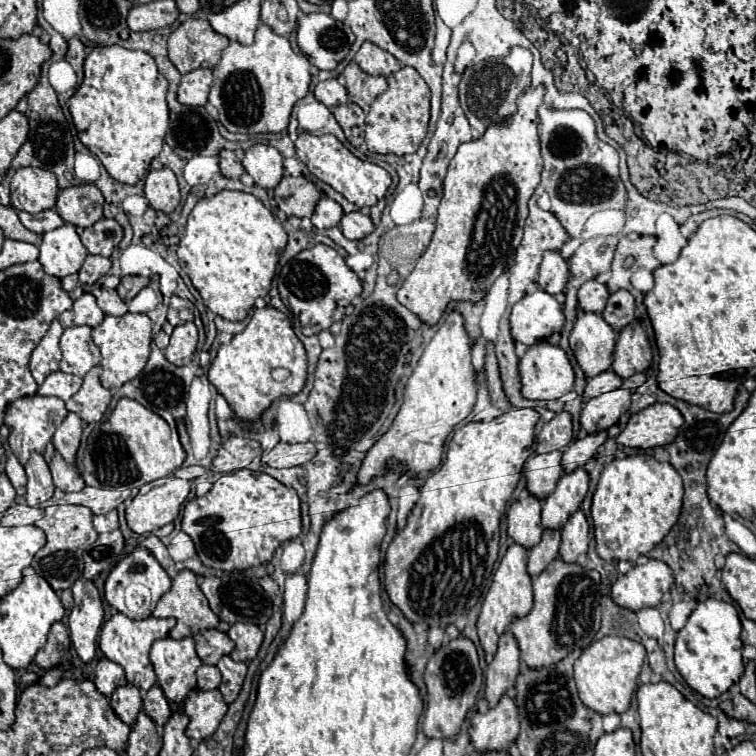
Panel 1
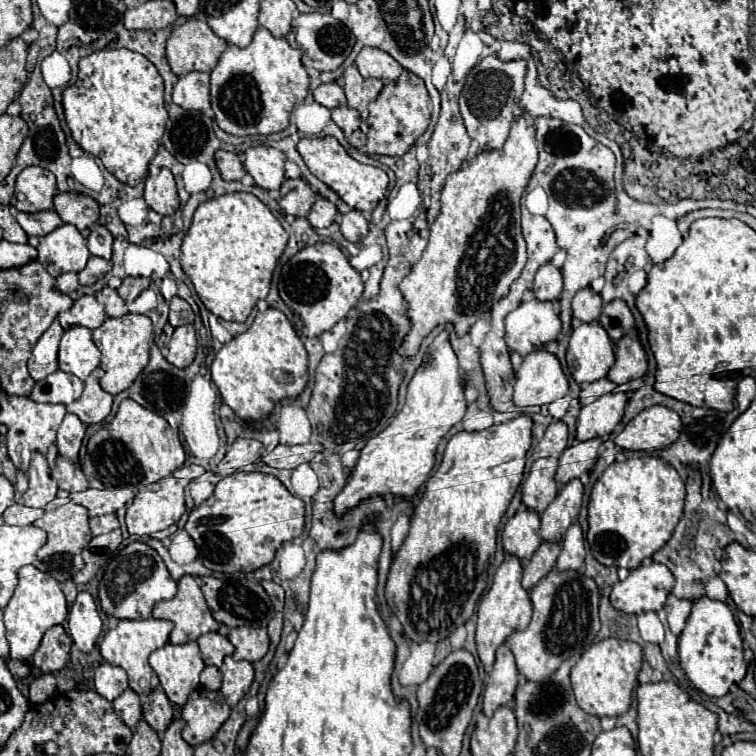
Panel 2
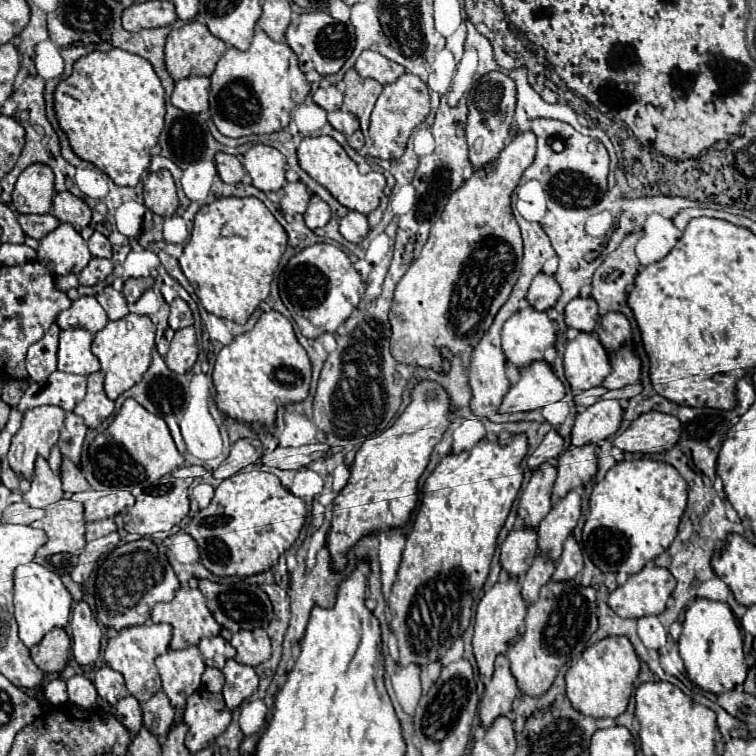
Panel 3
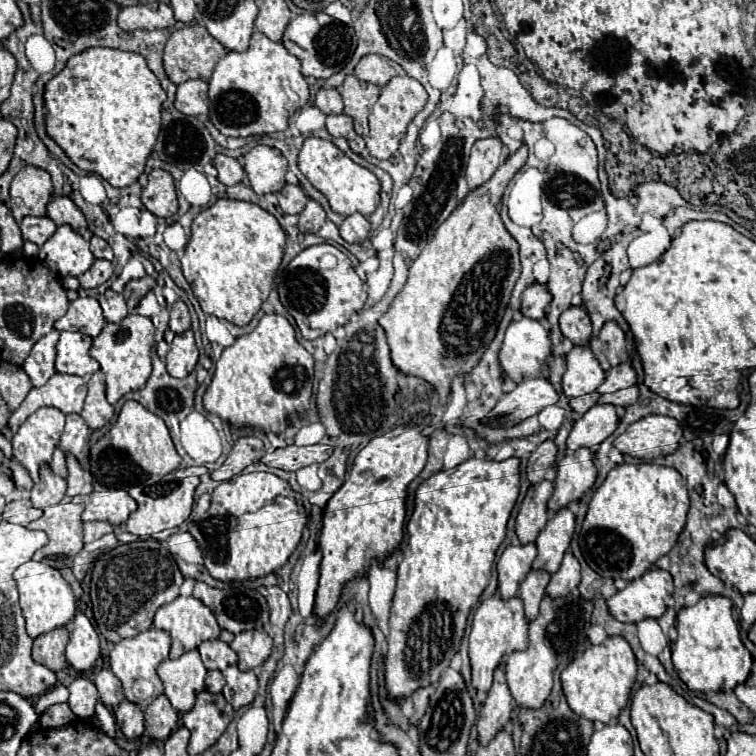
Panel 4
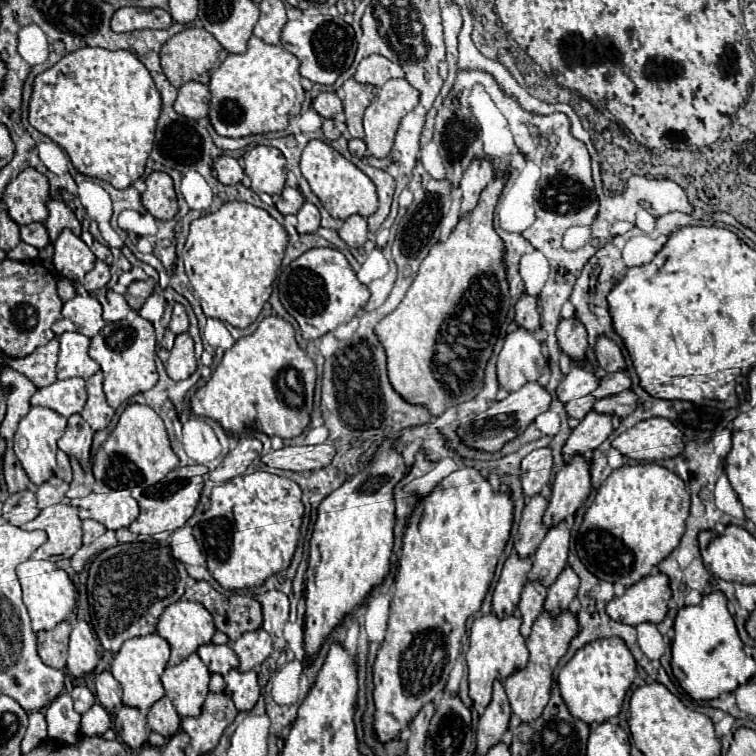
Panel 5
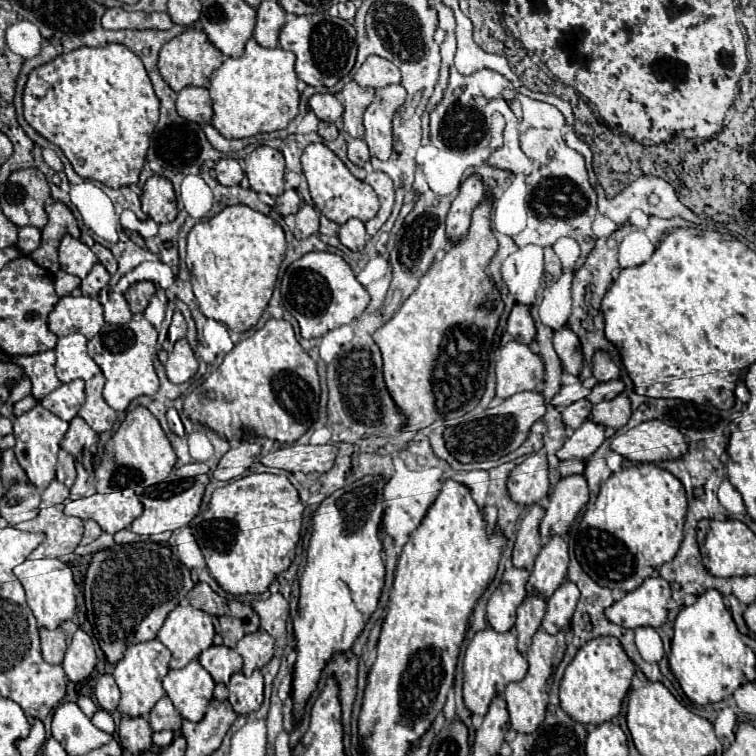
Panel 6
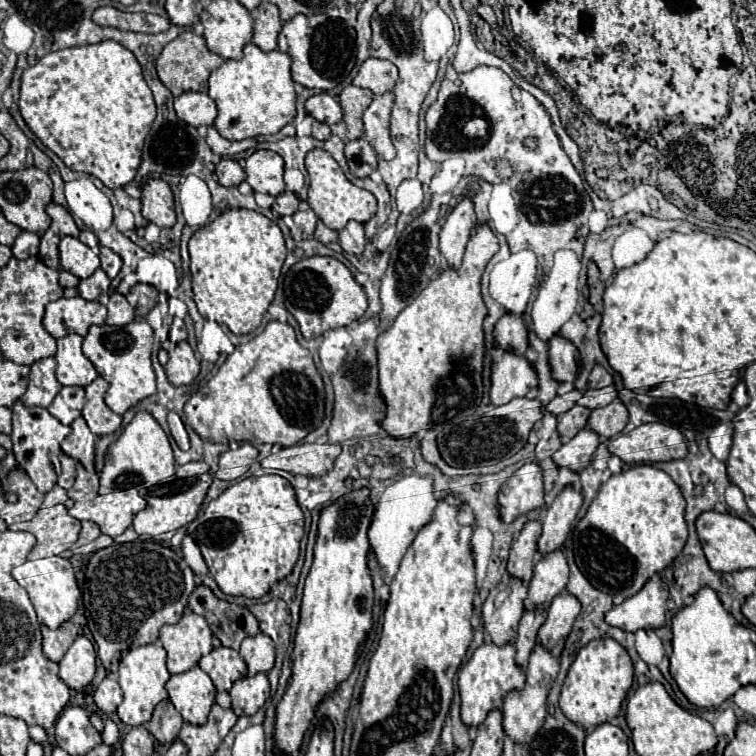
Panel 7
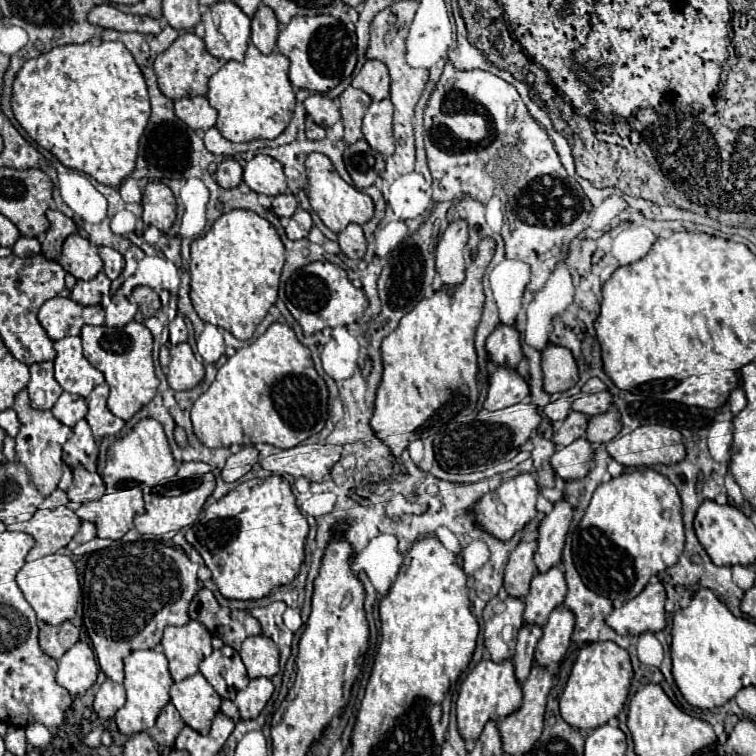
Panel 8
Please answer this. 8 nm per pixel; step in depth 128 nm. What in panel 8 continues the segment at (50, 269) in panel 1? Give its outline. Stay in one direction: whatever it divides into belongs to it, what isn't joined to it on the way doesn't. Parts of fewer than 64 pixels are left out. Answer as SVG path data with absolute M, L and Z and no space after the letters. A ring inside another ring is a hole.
M72 234L64 240L58 264L78 280L92 280L102 270L98 246L80 234Z

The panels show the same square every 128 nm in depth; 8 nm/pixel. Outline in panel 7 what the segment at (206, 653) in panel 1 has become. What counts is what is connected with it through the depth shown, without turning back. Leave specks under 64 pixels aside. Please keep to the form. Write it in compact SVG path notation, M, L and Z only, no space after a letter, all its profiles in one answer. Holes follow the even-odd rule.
M224 646L202 656L198 666L212 678L218 692L228 692L236 680L246 676L246 664L242 656L236 650Z

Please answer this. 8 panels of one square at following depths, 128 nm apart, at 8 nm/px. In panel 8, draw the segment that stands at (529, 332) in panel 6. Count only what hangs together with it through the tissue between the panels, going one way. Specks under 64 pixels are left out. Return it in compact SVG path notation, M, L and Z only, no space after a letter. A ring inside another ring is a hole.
M498 324L486 340L486 350L496 364L510 364L510 368L516 368L522 358L518 330L514 326Z

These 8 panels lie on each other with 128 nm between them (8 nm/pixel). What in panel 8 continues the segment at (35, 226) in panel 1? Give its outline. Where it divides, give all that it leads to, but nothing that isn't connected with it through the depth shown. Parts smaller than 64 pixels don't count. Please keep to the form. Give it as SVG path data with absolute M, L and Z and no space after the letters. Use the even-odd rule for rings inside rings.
M20 236L18 242L12 246L12 252L18 258L28 258L32 254L40 254L40 242L36 238L28 238L28 236Z

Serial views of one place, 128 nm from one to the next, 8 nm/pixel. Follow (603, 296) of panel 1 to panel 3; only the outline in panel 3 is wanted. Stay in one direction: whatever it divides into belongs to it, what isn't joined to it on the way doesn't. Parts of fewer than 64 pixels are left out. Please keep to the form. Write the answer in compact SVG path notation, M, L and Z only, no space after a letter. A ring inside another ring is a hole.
M592 296L574 298L566 306L566 326L580 332L592 332L598 322L598 304Z

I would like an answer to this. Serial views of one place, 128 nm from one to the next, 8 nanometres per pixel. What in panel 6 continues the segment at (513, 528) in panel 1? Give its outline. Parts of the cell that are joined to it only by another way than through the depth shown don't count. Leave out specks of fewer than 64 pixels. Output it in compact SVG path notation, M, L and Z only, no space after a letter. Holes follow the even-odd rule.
M508 566L502 578L502 584L496 588L492 598L488 600L488 624L496 632L508 632L514 626L516 610L526 596L526 580L528 570Z

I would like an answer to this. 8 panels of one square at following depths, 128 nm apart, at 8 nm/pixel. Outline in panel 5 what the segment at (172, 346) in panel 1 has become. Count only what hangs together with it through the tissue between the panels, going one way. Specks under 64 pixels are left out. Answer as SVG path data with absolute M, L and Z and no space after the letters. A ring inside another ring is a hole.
M188 332L176 336L174 348L170 350L170 358L166 362L166 372L172 380L184 380L196 372L194 342Z

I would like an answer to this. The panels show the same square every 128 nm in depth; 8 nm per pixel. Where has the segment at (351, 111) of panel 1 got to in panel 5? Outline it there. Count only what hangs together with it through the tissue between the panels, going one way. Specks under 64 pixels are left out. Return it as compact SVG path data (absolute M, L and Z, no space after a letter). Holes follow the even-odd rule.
M326 120L324 126L322 126L322 130L324 130L324 136L328 140L336 140L338 136L342 136L346 132L346 124L340 122L340 120Z

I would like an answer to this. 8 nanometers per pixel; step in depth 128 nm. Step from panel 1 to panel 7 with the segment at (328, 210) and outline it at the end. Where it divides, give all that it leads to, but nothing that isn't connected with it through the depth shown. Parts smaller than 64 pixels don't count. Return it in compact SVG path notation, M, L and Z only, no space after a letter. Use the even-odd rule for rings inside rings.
M308 208L308 210L300 210L293 215L294 226L290 229L291 236L295 241L301 241L310 238L314 234L318 216Z

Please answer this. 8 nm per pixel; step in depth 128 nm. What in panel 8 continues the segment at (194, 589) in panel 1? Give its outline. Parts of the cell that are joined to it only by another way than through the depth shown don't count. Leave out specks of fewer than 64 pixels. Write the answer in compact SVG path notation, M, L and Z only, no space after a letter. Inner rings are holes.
M190 620L184 626L164 628L162 648L176 682L198 672L198 664L204 658L204 642L210 642L210 638L210 632L198 620Z

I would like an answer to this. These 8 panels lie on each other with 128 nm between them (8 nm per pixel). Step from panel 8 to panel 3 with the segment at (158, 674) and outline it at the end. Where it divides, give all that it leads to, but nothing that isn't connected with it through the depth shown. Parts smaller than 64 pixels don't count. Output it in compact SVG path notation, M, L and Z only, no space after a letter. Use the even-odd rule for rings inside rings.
M140 624L140 626L128 626L116 632L116 636L112 636L104 648L104 660L106 664L110 664L116 672L120 672L126 680L126 688L128 692L138 700L138 702L146 702L150 696L154 696L154 692L160 690L160 676L158 670L154 666L154 660L168 650L172 638L172 628L170 624Z

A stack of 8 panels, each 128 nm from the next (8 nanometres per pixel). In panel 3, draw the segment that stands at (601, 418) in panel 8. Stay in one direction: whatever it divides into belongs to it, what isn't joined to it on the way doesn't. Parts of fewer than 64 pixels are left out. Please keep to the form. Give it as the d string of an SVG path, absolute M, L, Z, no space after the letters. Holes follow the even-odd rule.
M630 384L630 386L624 386L624 388L618 388L618 390L608 390L604 398L616 398L616 400L630 400L634 398L636 394L642 392L642 386L640 384Z

